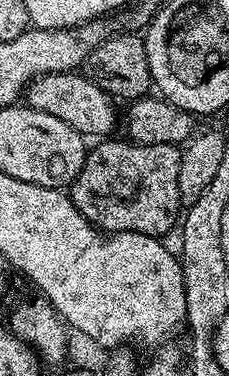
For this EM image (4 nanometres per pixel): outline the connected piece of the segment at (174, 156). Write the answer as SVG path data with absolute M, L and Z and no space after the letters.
M102 140L98 147L91 149L87 153L84 164L80 168L80 172L74 178L72 185L69 187L68 193L70 199L76 204L76 208L83 214L91 225L103 232L140 232L141 234L152 234L155 236L166 236L170 229L175 229L176 223L180 218L180 160L182 159L182 150L175 144L144 144L143 142L131 142L129 140L121 140L122 142L110 142L114 140Z

